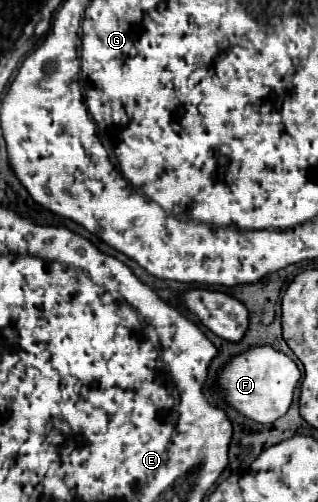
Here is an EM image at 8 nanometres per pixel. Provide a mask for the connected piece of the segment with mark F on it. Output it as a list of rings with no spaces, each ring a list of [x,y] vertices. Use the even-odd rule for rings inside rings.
[[[266,345],[266,347],[254,347],[244,355],[234,357],[232,363],[220,371],[216,387],[224,393],[226,401],[236,411],[244,413],[256,423],[268,425],[280,419],[290,409],[298,381],[300,381],[300,369],[296,367],[296,363],[284,353]]]

